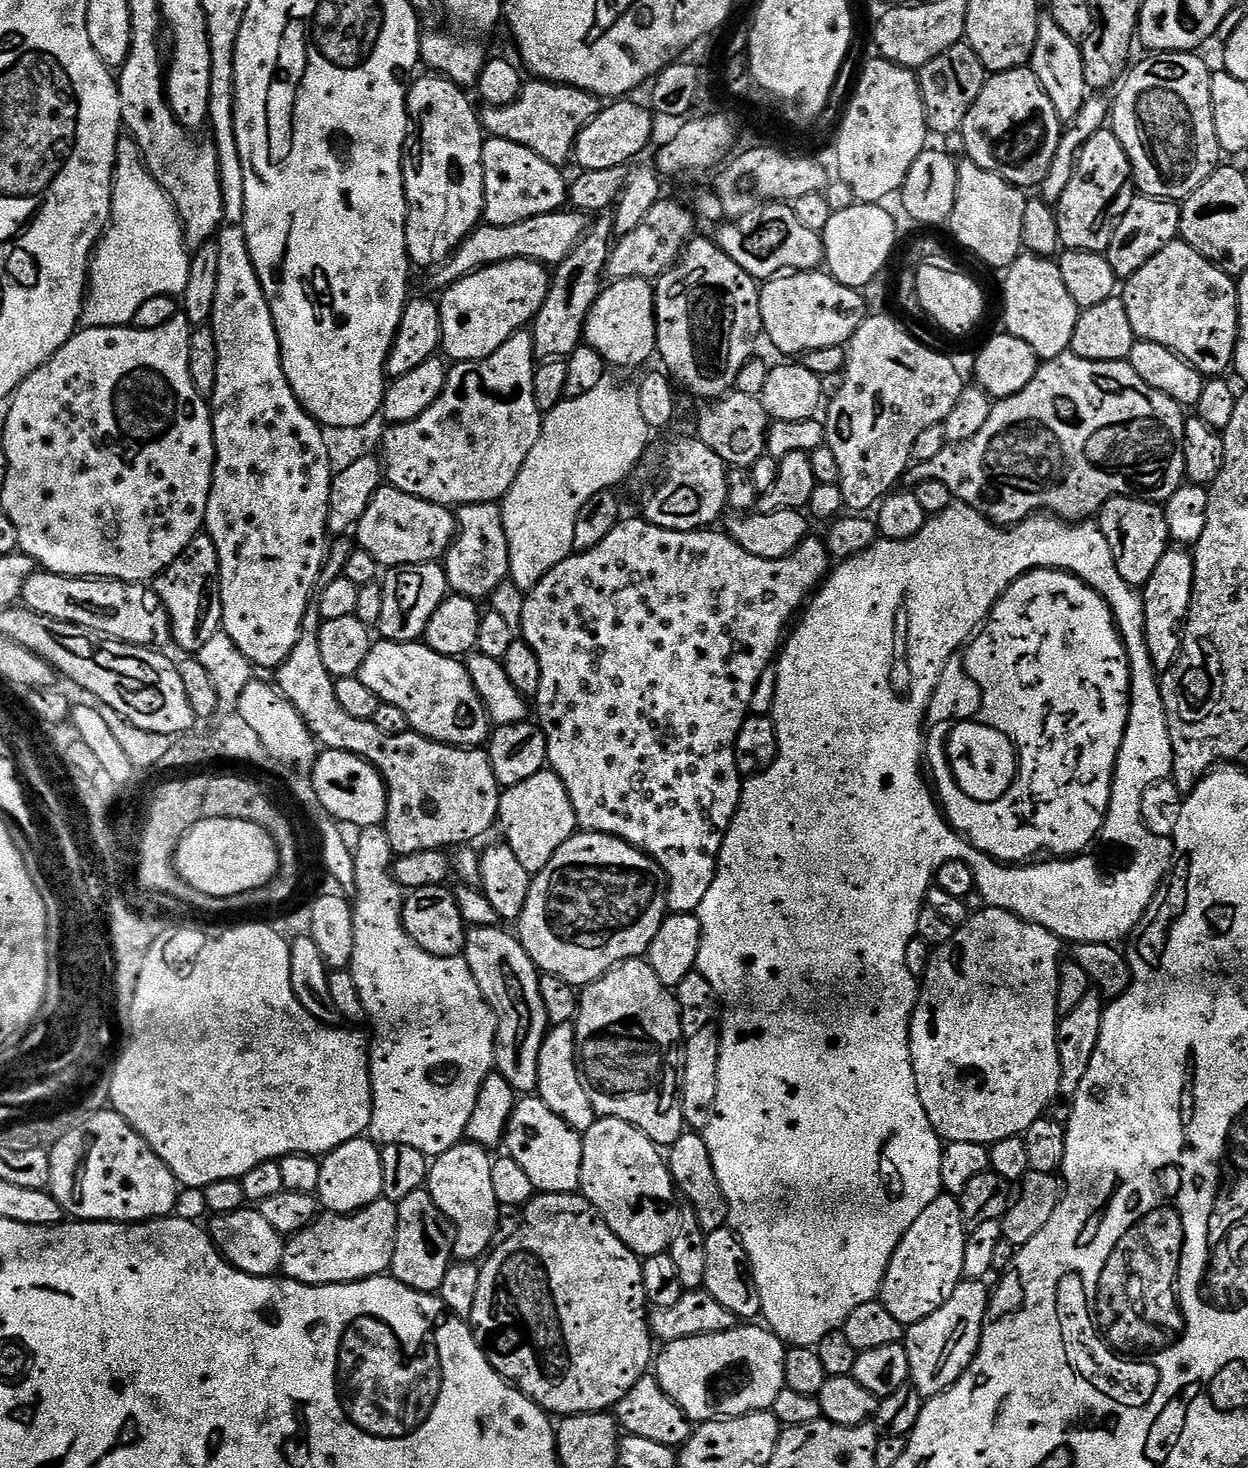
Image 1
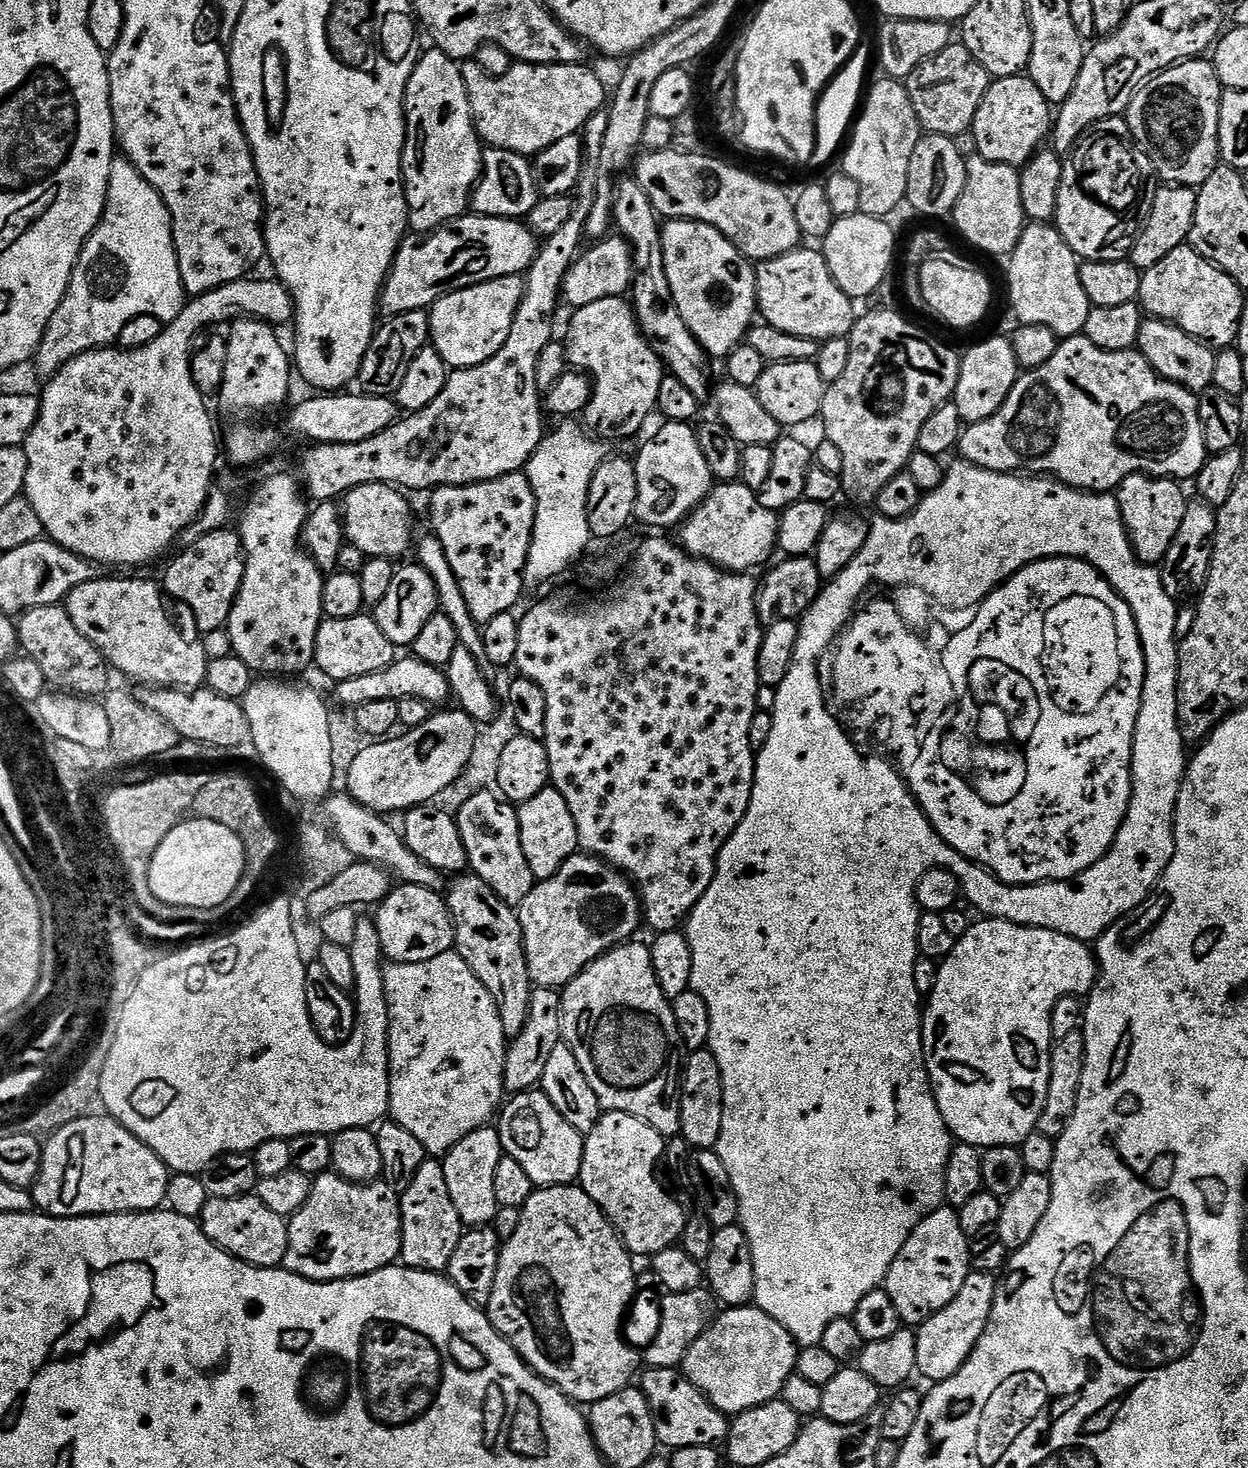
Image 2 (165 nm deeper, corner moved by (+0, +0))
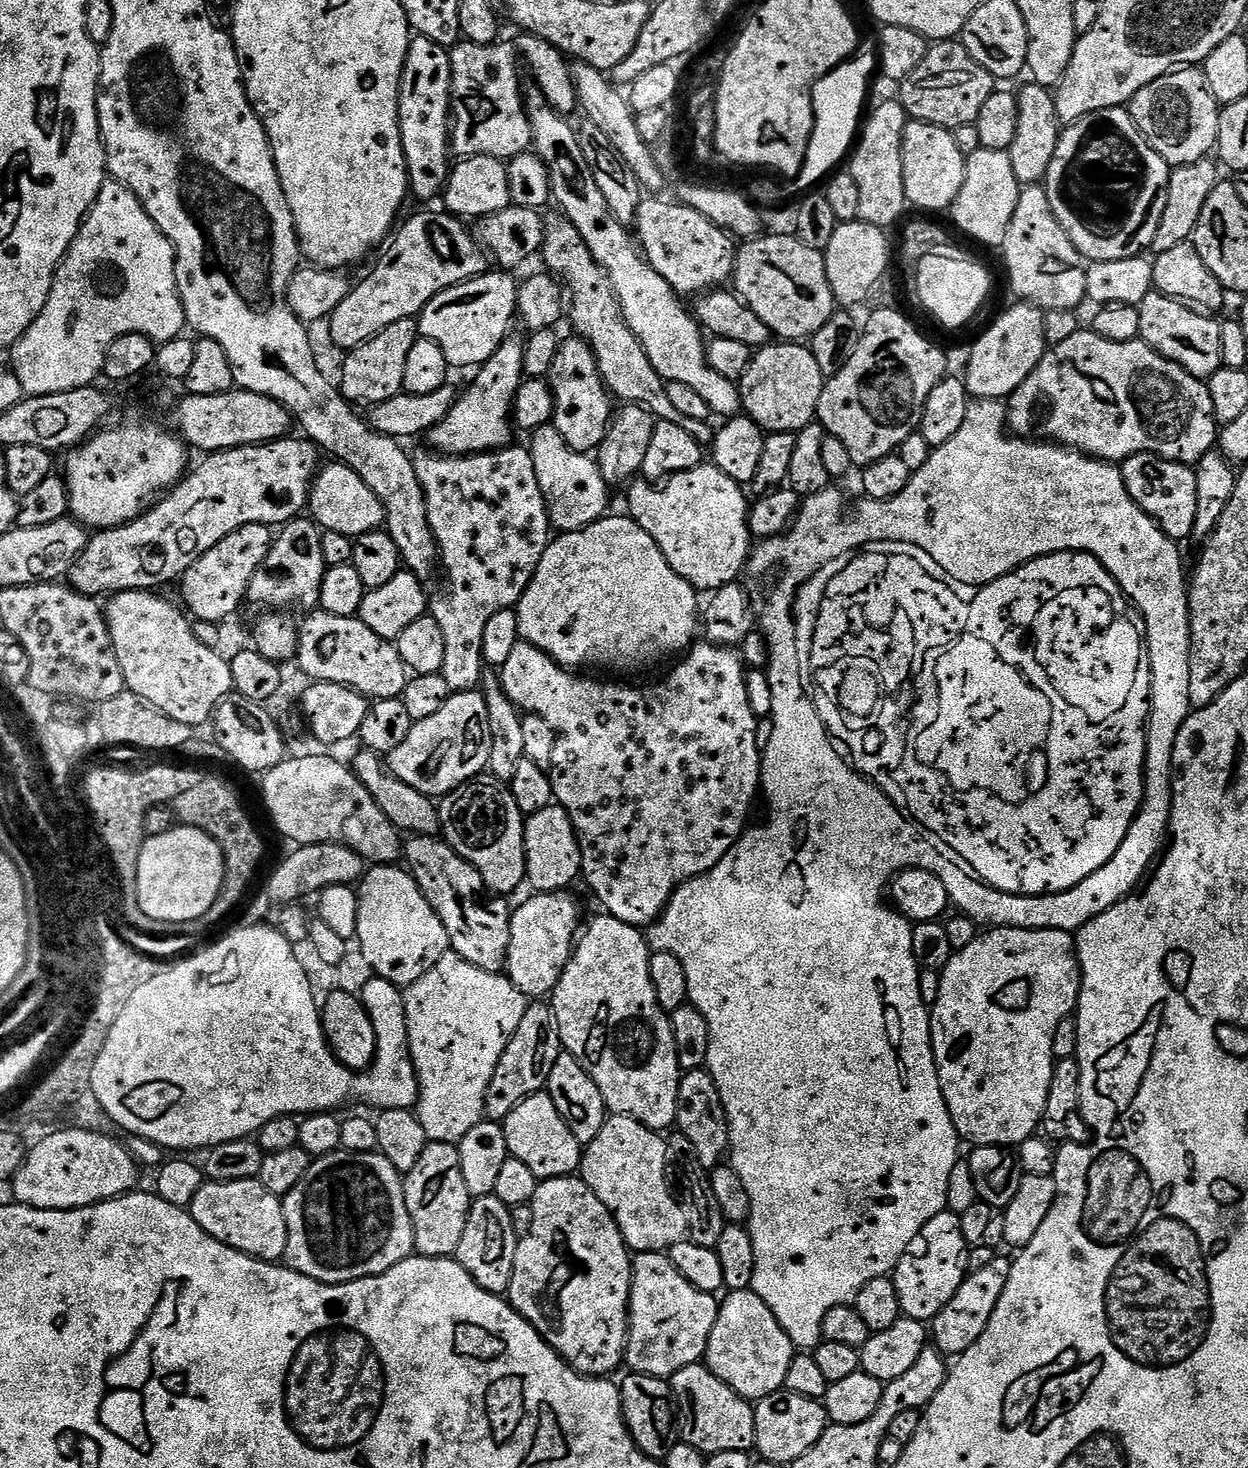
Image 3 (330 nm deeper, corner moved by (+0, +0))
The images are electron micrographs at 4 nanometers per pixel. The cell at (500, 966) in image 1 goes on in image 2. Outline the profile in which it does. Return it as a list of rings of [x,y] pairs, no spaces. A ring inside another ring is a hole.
[[[460,874],[447,885],[446,903],[456,928],[455,951],[468,963],[470,970],[478,974],[482,986],[490,990],[490,998],[498,1006],[498,1018],[502,1018],[505,1037],[522,1034],[530,1010],[533,983],[524,957],[524,935],[517,909],[500,900],[481,876]]]

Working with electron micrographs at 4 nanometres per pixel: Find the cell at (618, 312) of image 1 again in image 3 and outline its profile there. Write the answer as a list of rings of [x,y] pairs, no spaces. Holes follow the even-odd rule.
[[[565,339],[561,343],[558,354],[554,354],[554,366],[547,375],[556,403],[552,424],[574,451],[592,454],[606,438],[614,419],[614,400],[600,377],[598,362],[594,358],[592,348],[585,340],[571,339]]]

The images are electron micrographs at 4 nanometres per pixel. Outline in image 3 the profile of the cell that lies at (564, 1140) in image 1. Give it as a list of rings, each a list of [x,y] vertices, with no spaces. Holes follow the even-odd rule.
[[[547,1091],[536,1092],[526,1098],[502,1121],[502,1127],[506,1134],[509,1157],[518,1162],[526,1162],[526,1166],[534,1170],[537,1181],[571,1176],[579,1169],[582,1146],[578,1138],[570,1134],[570,1126],[566,1126],[558,1114]]]

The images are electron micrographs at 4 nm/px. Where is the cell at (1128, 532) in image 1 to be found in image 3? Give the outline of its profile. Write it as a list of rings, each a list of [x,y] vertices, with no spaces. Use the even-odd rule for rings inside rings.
[[[1143,452],[1142,454],[1134,454],[1130,458],[1122,461],[1122,471],[1124,474],[1124,485],[1130,494],[1130,498],[1134,498],[1134,502],[1140,509],[1145,512],[1171,540],[1184,542],[1189,539],[1194,530],[1194,522],[1198,518],[1198,482],[1196,481],[1195,467],[1179,464],[1173,460],[1167,460],[1161,456],[1157,456],[1154,452]]]

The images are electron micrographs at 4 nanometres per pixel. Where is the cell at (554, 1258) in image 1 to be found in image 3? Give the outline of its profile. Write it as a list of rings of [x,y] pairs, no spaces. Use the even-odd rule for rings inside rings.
[[[579,1175],[559,1176],[553,1180],[539,1181],[536,1185],[536,1193],[532,1199],[530,1211],[532,1211],[532,1225],[529,1226],[528,1233],[525,1236],[523,1233],[519,1237],[516,1253],[514,1254],[514,1270],[510,1278],[510,1286],[506,1293],[506,1299],[512,1305],[512,1309],[518,1314],[522,1314],[522,1318],[526,1318],[526,1322],[530,1322],[530,1326],[534,1326],[534,1330],[538,1330],[538,1334],[542,1334],[542,1338],[547,1344],[572,1369],[582,1376],[607,1377],[609,1374],[612,1374],[612,1371],[619,1364],[623,1365],[626,1360],[626,1349],[628,1346],[628,1303],[632,1293],[633,1253],[622,1238],[620,1228],[616,1224],[615,1218],[610,1214],[610,1210],[606,1210],[606,1206],[602,1206],[598,1194],[594,1194],[594,1190],[590,1190],[590,1186],[586,1186],[586,1182],[580,1179]]]

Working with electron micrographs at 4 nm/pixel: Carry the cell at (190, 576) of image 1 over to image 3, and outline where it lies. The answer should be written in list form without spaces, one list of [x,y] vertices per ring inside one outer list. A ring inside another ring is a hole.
[[[251,524],[234,530],[234,534],[222,538],[218,546],[206,550],[206,554],[202,554],[202,558],[198,558],[198,562],[194,562],[179,581],[178,587],[184,595],[183,607],[205,624],[227,621],[227,616],[234,615],[240,603],[245,603],[250,582],[272,548],[273,539],[274,532],[269,525]]]

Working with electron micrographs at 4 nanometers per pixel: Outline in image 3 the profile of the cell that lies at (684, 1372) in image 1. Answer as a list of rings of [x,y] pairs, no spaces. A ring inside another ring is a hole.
[[[728,1292],[725,1297],[719,1305],[714,1330],[710,1330],[703,1363],[718,1374],[730,1390],[747,1400],[755,1402],[781,1391],[794,1355],[794,1345],[786,1330],[782,1330],[770,1306],[766,1306],[756,1292]]]

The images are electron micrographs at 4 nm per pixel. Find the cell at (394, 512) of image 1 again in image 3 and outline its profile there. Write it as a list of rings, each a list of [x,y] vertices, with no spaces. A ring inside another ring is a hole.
[[[328,462],[325,468],[323,465],[317,471],[310,493],[310,516],[323,531],[353,538],[384,528],[384,507],[378,502],[374,490],[362,482],[358,473],[339,462]]]

